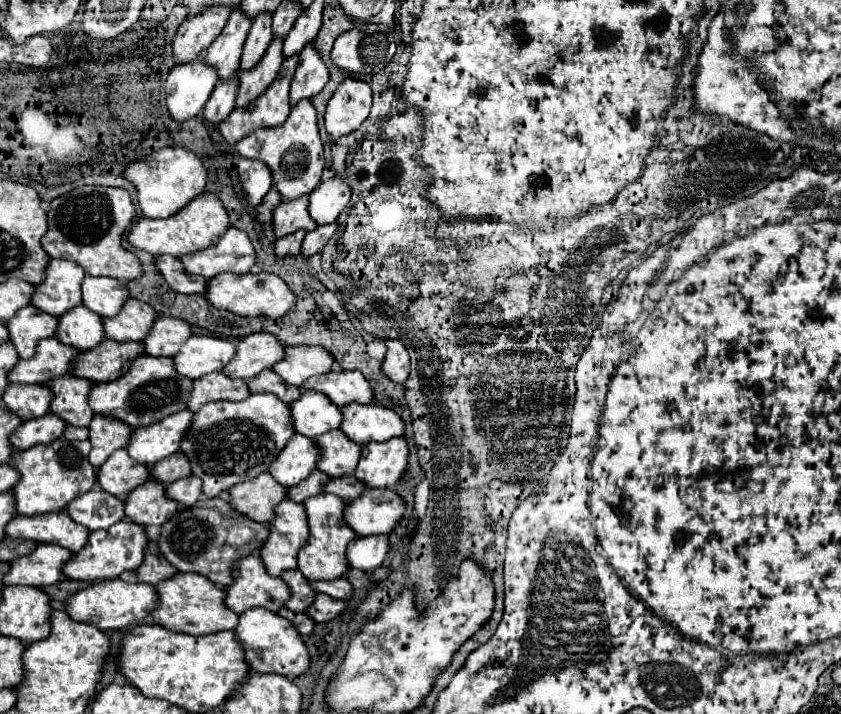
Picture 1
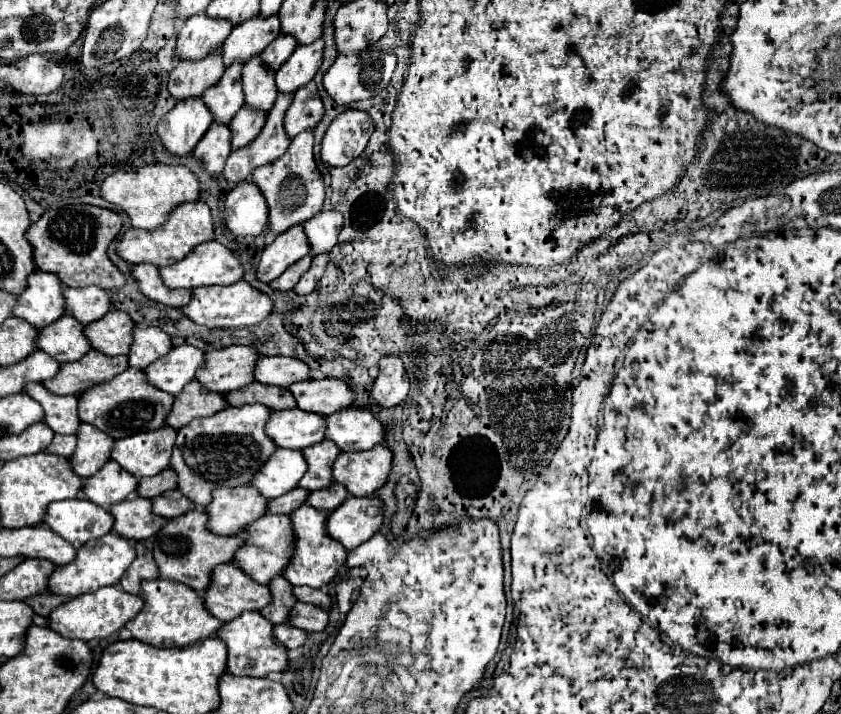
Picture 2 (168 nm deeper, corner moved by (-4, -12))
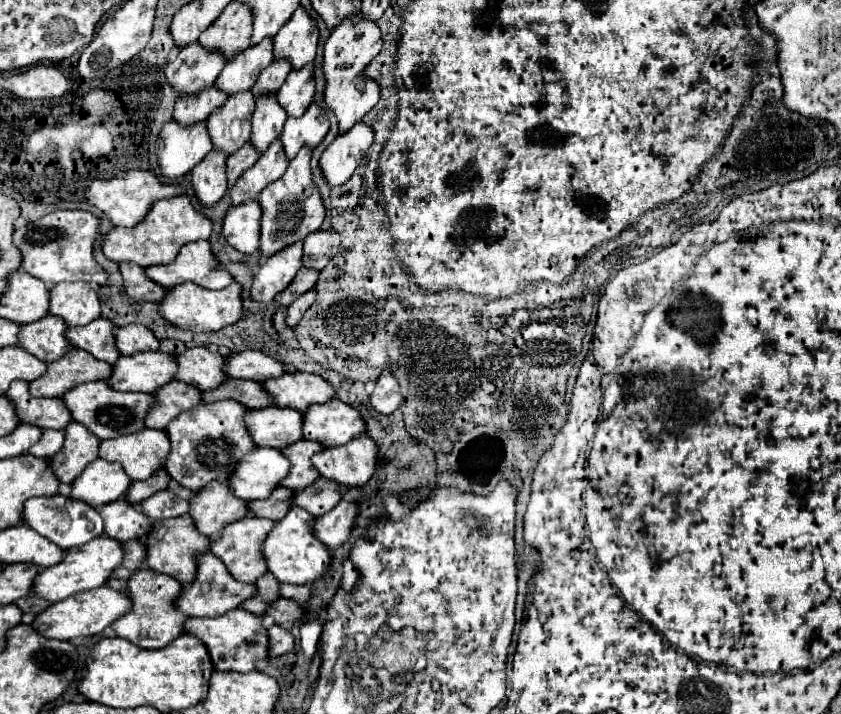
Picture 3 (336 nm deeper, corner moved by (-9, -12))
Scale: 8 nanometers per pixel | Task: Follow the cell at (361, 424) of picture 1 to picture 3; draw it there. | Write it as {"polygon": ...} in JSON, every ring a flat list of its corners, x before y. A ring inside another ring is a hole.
{"polygon":[[332,398,324,404,312,404,304,414,304,438,322,446,340,446,366,432,366,424,358,410]]}

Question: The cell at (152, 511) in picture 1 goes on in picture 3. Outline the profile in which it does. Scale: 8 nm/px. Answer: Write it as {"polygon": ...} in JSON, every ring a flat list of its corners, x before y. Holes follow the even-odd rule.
{"polygon":[[116,500,102,506,100,516,104,520,104,534,118,542,146,540,150,532,150,520,126,500]]}

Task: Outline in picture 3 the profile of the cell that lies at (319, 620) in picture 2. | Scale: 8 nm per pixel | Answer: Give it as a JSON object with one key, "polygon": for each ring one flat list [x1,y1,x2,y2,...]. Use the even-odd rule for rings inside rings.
{"polygon":[[276,600,272,602,272,606,268,606,268,614,264,616,272,616,274,618,274,624,280,624,280,626,288,626,292,622,298,622,306,616,306,612,292,600]]}

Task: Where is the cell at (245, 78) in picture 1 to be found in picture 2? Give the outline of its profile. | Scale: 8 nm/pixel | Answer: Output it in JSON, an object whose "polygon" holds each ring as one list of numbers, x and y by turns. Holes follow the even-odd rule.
{"polygon":[[243,104,243,110,239,110,239,114,235,114,235,118,229,124,231,148,235,150,235,148,249,144,263,128,265,118,267,118,267,114,255,114,255,110,247,110,247,104]]}

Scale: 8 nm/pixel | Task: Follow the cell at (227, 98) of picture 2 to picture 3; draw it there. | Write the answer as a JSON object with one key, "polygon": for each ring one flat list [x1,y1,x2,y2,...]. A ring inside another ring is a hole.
{"polygon":[[242,92,230,96,228,102,208,118,206,128,214,150,220,150,228,156,240,150,240,146,244,146,244,142,250,140,252,110,254,96,250,92]]}

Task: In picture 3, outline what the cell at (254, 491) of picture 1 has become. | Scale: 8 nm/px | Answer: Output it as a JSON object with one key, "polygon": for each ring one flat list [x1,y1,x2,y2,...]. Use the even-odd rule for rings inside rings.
{"polygon":[[208,482,208,486,192,494,188,514,192,516,198,532,214,540,224,526,246,518,248,506,244,500,236,498,226,484]]}

